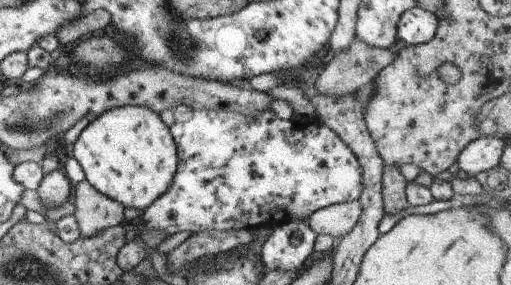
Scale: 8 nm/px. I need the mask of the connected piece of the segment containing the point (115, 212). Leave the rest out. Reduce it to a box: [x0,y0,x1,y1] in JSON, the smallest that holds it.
[73,180,125,238]

